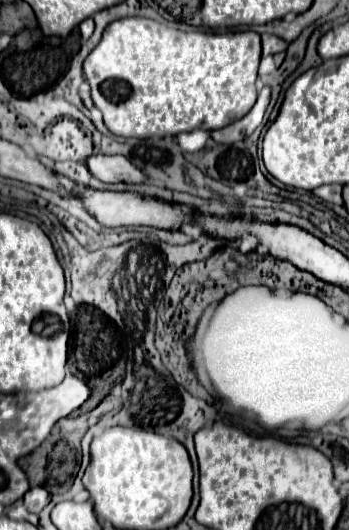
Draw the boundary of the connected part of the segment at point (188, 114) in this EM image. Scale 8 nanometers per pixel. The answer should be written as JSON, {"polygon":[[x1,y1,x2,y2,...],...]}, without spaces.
{"polygon":[[125,17,109,23,101,43,83,63,85,79,91,85,95,107,103,113,107,129,121,137,177,135,193,129,221,129,241,119,257,99,257,67,261,57,261,36,255,31,203,33,179,31,145,17]]}

